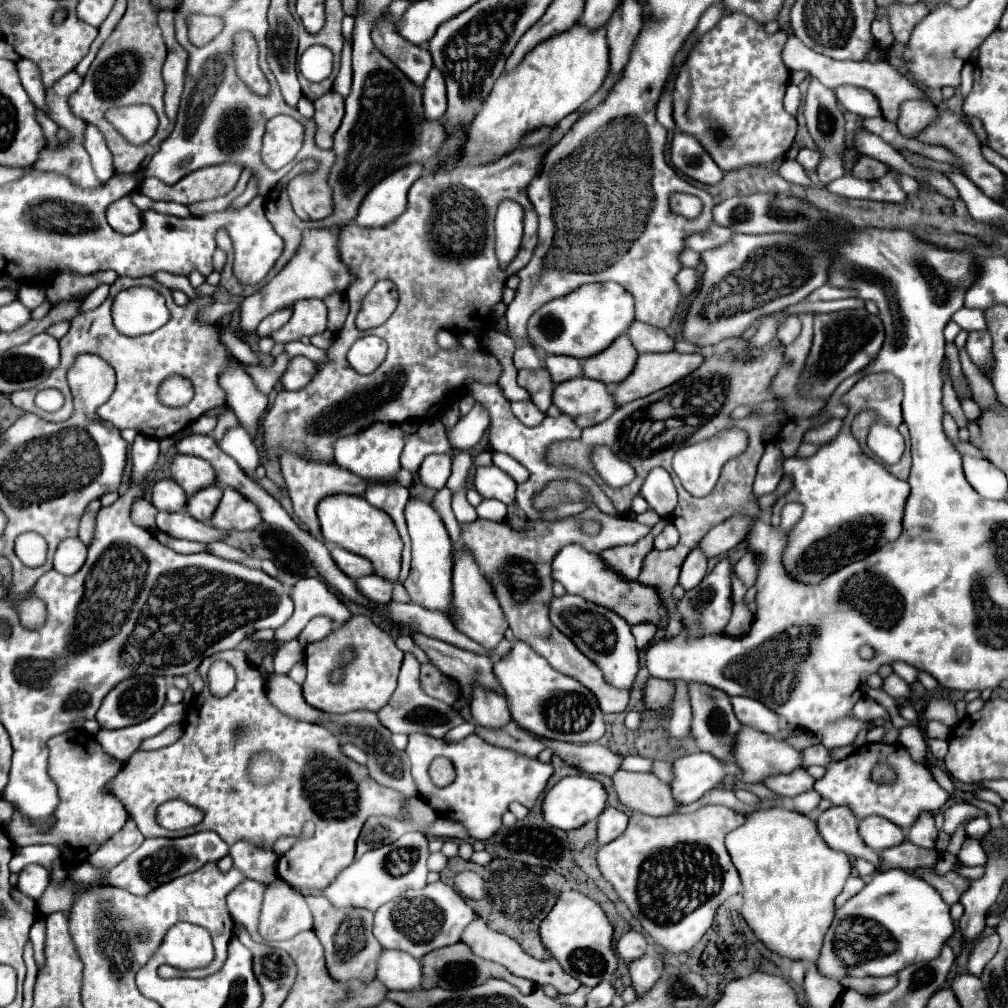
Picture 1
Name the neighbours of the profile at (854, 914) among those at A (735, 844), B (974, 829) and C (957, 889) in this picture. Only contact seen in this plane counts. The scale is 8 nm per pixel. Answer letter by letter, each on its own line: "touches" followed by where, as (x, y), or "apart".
A: touches (825, 933)
B: apart
C: touches (934, 889)

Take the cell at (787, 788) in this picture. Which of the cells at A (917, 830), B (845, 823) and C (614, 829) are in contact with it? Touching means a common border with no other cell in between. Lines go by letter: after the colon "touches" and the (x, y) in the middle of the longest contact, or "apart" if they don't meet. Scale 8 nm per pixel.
A: apart
B: apart
C: apart

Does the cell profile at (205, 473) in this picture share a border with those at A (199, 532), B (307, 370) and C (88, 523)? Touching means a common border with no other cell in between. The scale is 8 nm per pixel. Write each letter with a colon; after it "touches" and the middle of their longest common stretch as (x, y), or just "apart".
A: apart
B: apart
C: apart

